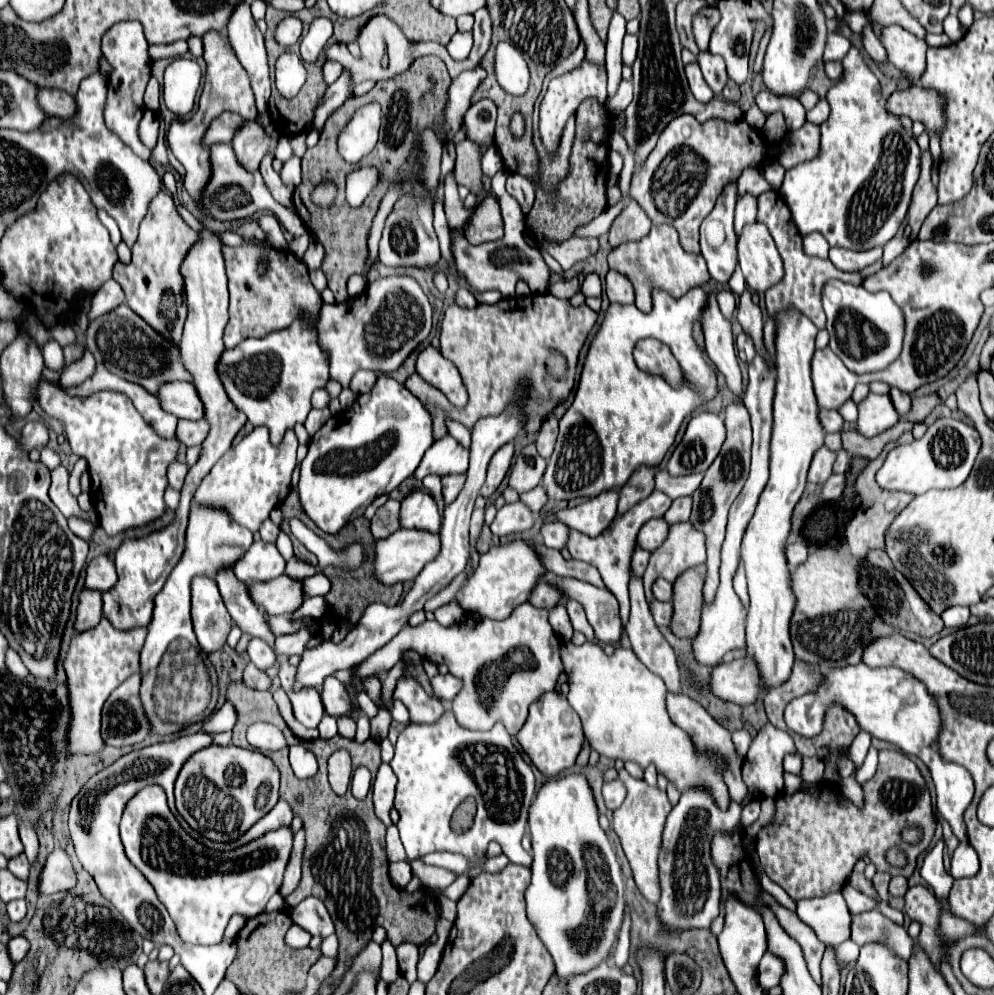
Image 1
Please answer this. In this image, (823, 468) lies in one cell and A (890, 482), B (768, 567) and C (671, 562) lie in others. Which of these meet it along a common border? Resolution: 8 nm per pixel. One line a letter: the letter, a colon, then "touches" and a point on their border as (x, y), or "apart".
A: apart
B: touches (811, 462)
C: apart

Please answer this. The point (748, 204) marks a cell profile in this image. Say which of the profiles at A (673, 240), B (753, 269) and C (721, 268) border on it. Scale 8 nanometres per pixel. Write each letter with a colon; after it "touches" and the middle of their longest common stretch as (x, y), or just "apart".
A: apart
B: touches (746, 226)
C: touches (734, 218)

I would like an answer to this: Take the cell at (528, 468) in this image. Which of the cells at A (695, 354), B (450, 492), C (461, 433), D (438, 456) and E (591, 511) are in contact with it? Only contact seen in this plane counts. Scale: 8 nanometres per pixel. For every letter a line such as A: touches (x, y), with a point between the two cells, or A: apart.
A: touches (544, 471)
B: apart
C: apart
D: apart
E: apart

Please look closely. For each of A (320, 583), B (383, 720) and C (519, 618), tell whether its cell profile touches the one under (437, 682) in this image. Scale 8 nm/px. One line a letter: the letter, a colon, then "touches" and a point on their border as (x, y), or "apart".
A: apart
B: apart
C: touches (460, 689)

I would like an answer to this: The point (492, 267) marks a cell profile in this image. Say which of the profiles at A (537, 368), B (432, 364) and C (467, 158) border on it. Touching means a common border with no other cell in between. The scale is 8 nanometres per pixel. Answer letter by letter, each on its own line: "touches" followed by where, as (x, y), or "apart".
A: touches (540, 293)
B: apart
C: touches (494, 193)

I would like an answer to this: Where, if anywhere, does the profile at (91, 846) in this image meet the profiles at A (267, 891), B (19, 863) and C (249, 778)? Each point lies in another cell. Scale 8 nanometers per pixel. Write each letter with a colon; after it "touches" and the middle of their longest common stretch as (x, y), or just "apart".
A: touches (133, 863)
B: apart
C: touches (189, 757)

